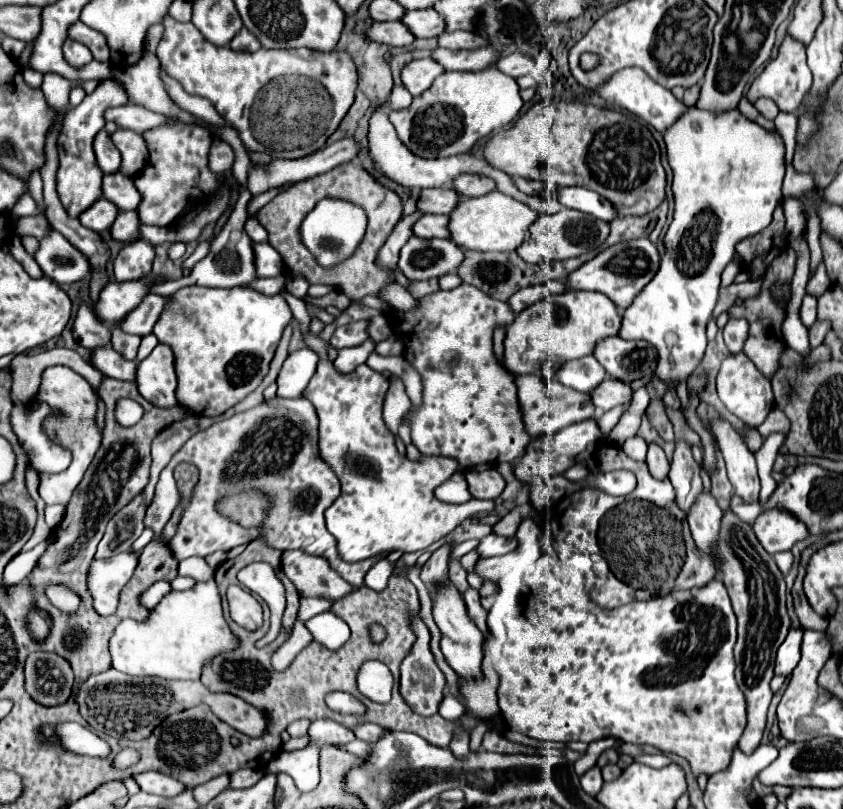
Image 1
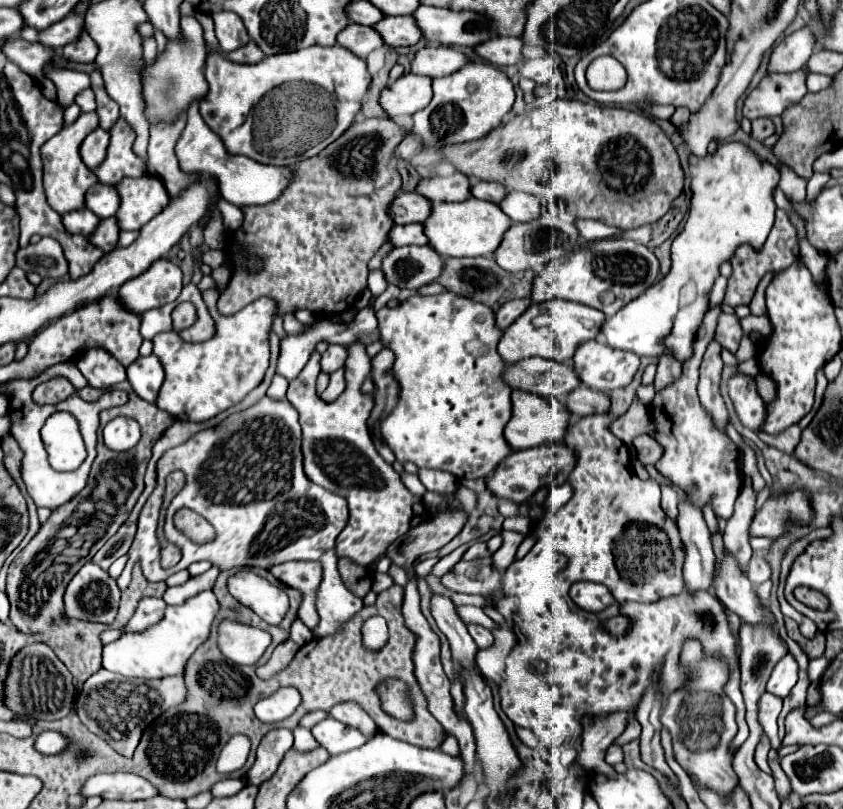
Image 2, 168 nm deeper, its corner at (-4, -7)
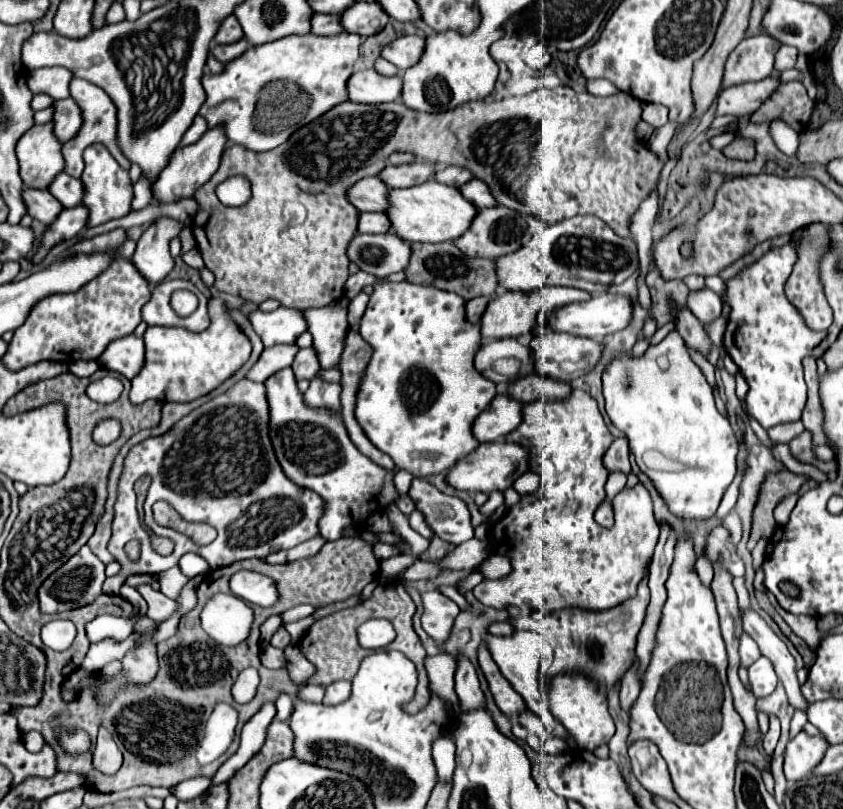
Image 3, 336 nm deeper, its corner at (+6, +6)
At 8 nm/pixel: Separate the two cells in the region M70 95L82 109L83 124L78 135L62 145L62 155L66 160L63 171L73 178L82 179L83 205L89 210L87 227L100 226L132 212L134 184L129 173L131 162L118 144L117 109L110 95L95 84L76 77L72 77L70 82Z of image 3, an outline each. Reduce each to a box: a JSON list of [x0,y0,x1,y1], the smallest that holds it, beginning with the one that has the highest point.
[[62,77,131,178],[81,143,133,227]]

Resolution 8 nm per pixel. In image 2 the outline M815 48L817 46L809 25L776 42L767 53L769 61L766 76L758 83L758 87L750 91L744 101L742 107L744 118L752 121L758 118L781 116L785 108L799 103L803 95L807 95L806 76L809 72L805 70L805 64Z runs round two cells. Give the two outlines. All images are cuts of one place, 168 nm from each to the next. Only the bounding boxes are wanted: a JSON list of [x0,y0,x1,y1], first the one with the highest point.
[[768,25,817,74],[742,68,808,121]]

